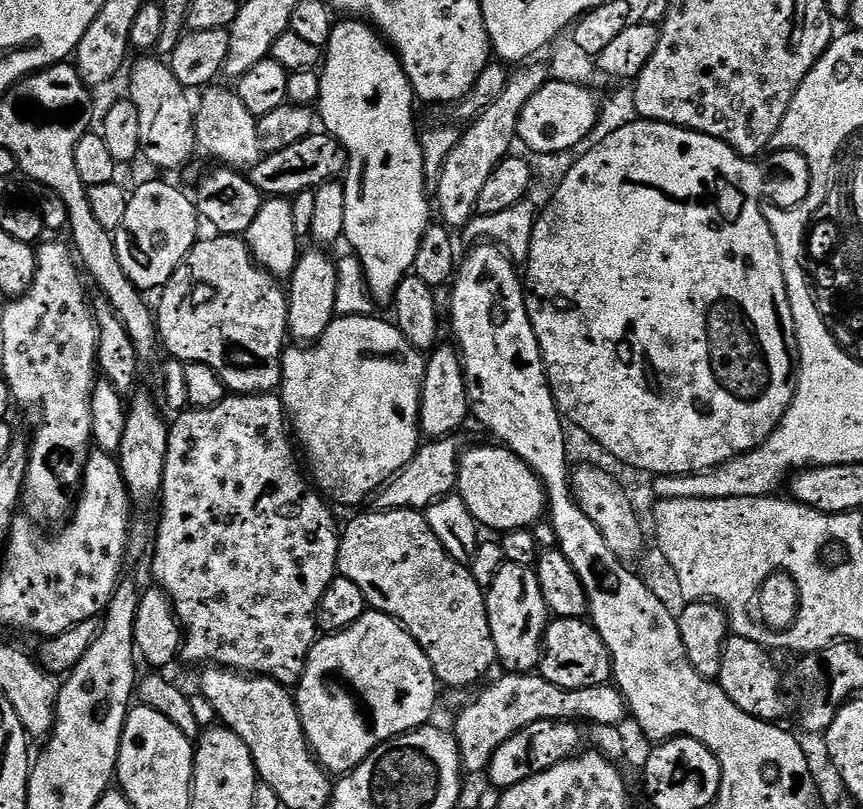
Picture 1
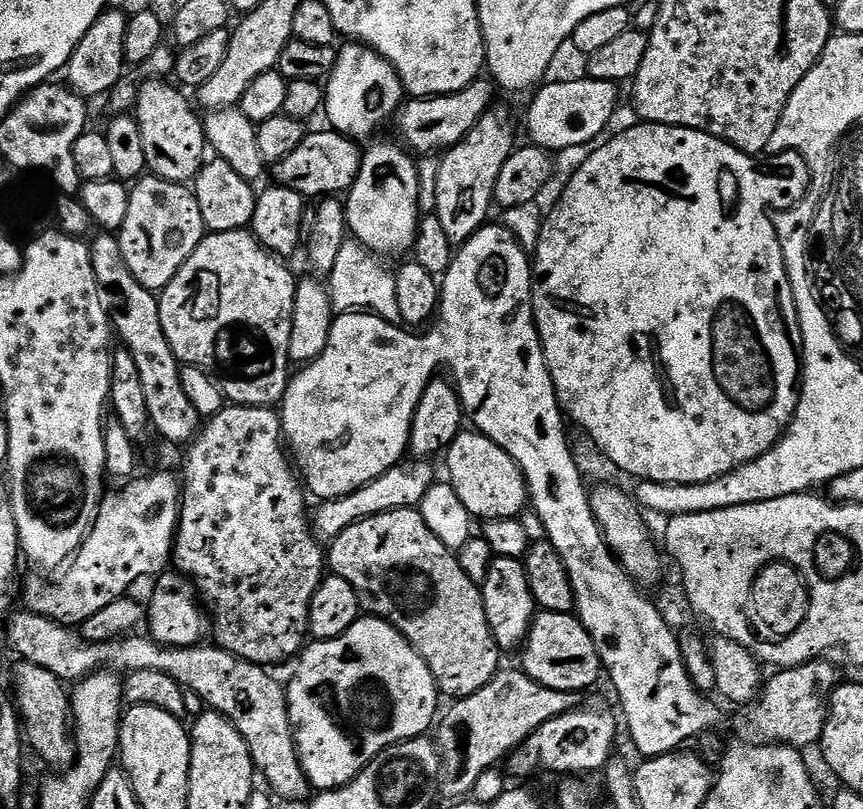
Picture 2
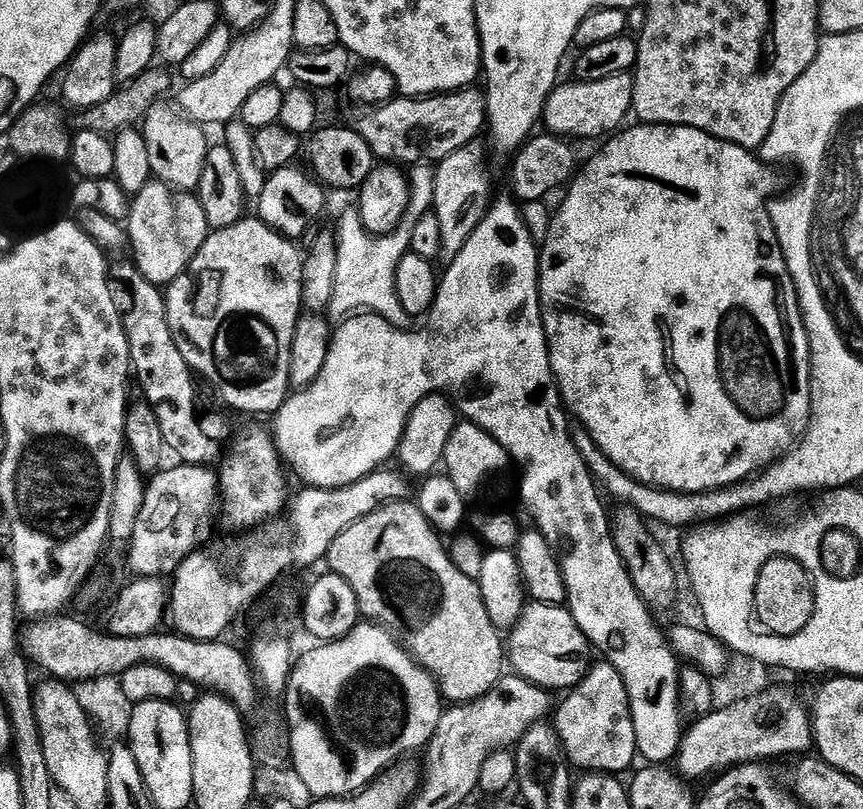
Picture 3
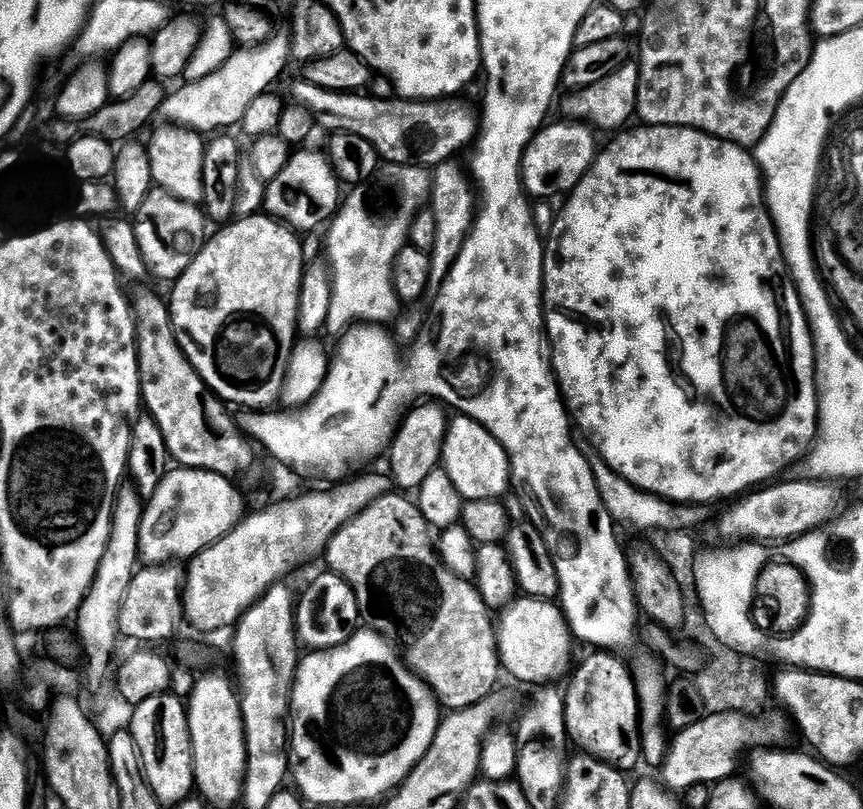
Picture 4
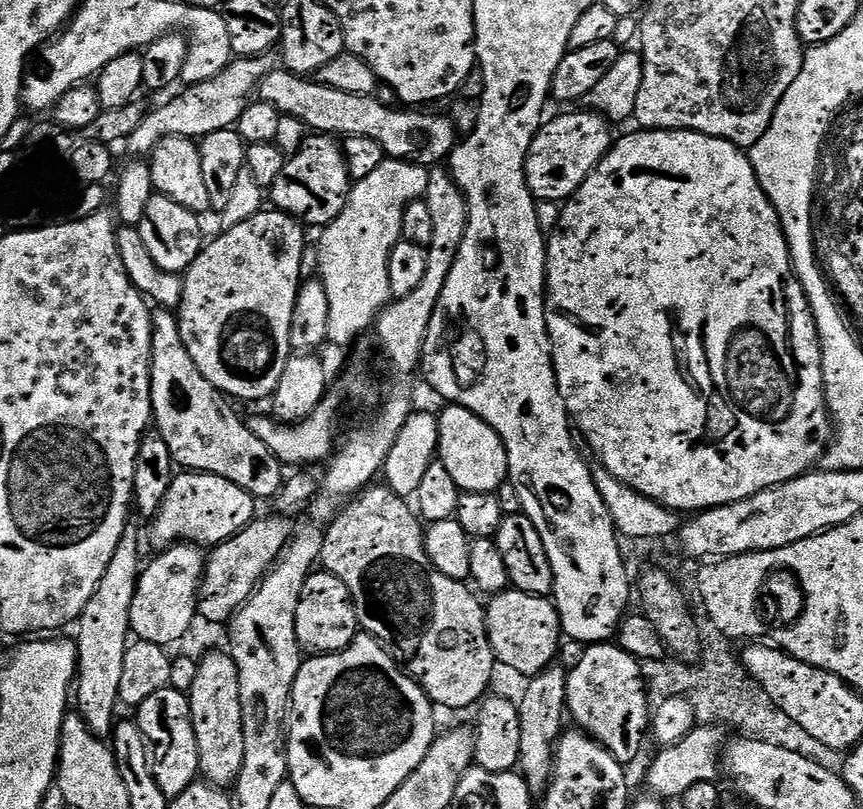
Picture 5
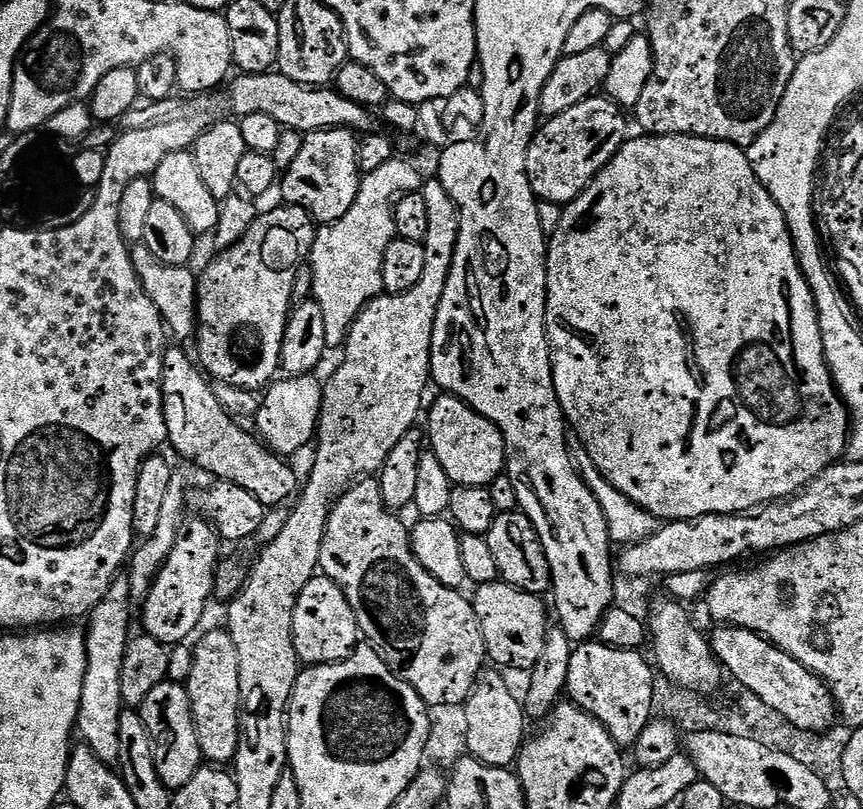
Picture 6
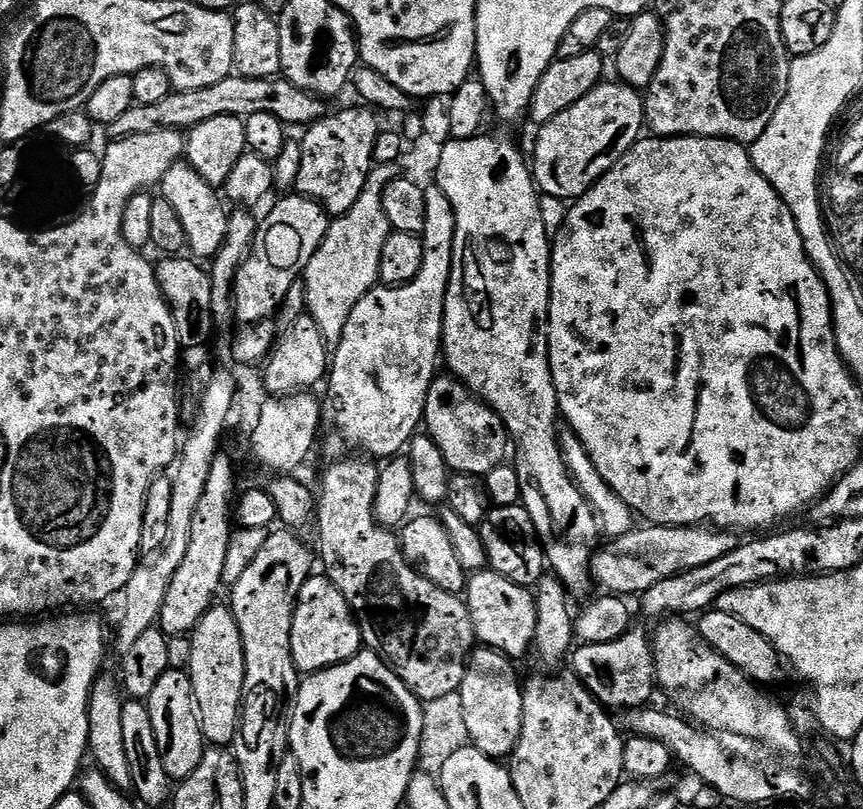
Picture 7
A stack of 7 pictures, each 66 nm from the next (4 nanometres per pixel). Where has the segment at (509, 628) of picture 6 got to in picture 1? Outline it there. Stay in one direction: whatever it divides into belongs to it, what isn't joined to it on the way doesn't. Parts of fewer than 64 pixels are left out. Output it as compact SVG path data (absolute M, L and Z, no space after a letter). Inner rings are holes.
M556 618L544 632L544 646L538 672L550 682L554 682L554 686L589 688L609 683L613 679L612 657L609 656L602 638L587 619Z

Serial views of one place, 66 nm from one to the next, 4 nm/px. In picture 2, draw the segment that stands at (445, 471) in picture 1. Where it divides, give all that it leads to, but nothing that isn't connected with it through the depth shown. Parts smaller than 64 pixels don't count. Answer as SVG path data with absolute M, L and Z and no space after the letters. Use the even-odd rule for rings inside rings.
M420 458L405 459L395 464L390 470L386 470L386 474L374 478L374 482L356 490L354 494L346 494L337 500L323 501L319 505L320 509L314 512L314 531L317 537L331 542L342 534L342 530L346 530L352 524L357 524L359 520L365 520L383 512L407 508L419 509L420 503L436 482L431 464L433 464L431 461Z

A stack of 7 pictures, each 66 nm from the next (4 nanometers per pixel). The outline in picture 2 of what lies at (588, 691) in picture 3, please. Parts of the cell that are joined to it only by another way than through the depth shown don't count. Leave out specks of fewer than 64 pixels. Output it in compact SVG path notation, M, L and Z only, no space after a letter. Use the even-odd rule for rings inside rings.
M600 704L584 707L578 706L573 712L550 718L550 722L538 726L538 730L534 730L534 734L530 734L530 738L507 757L507 771L512 771L520 782L524 782L527 776L532 776L535 772L599 773L617 751L616 716Z

